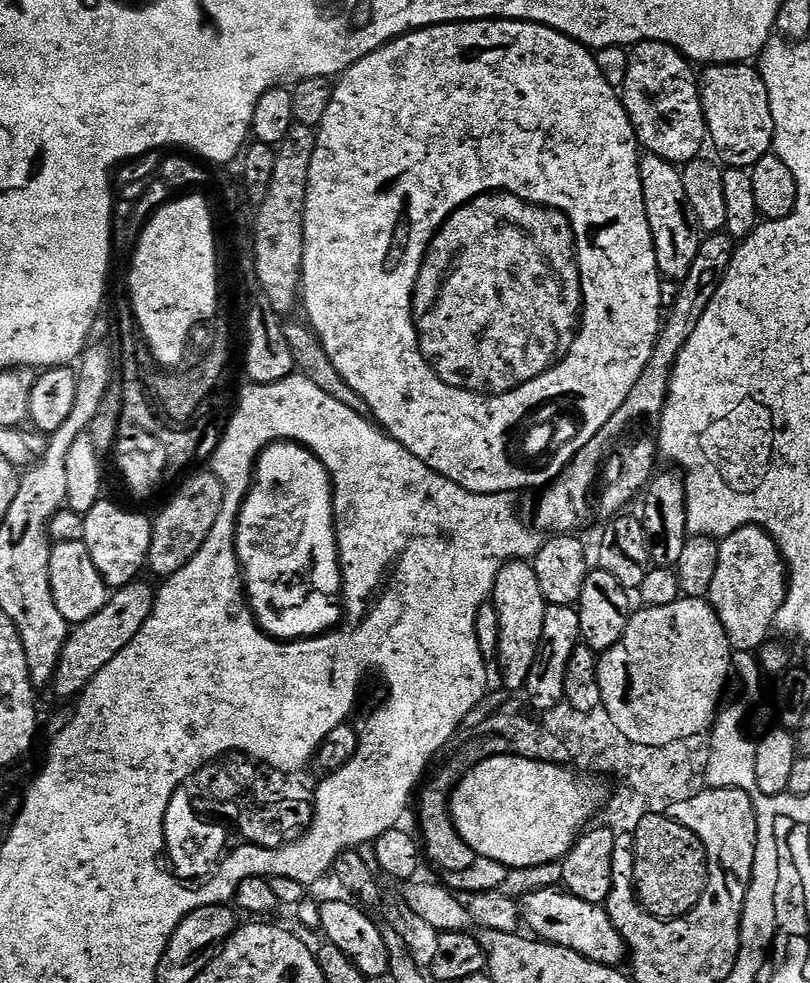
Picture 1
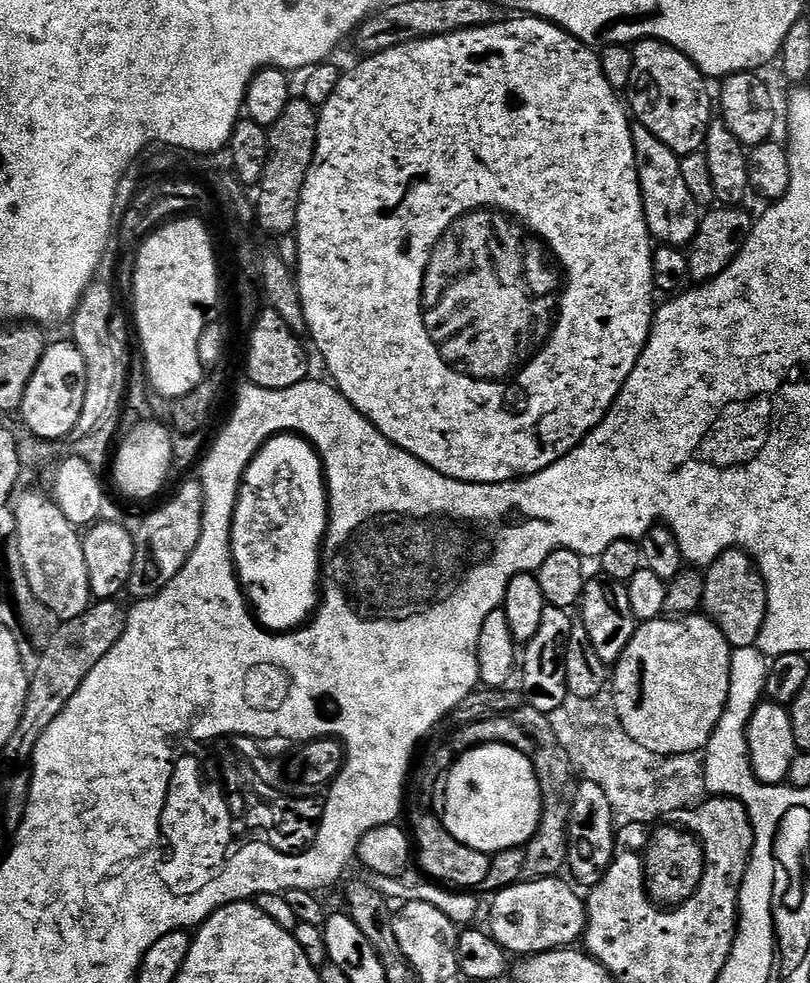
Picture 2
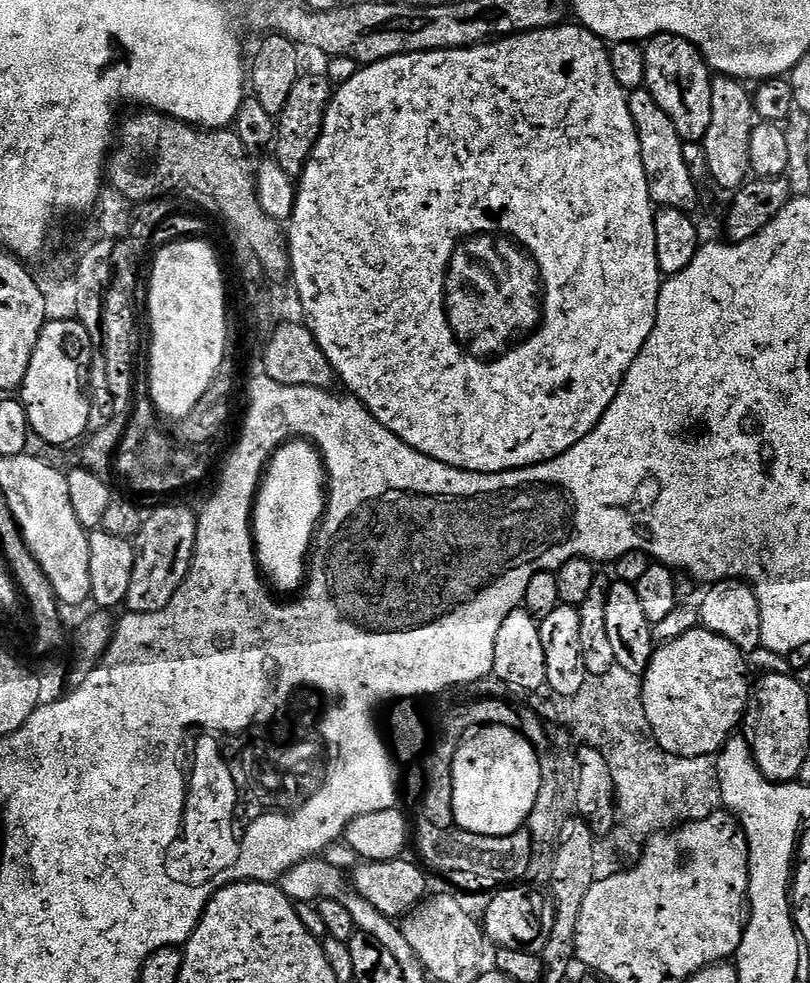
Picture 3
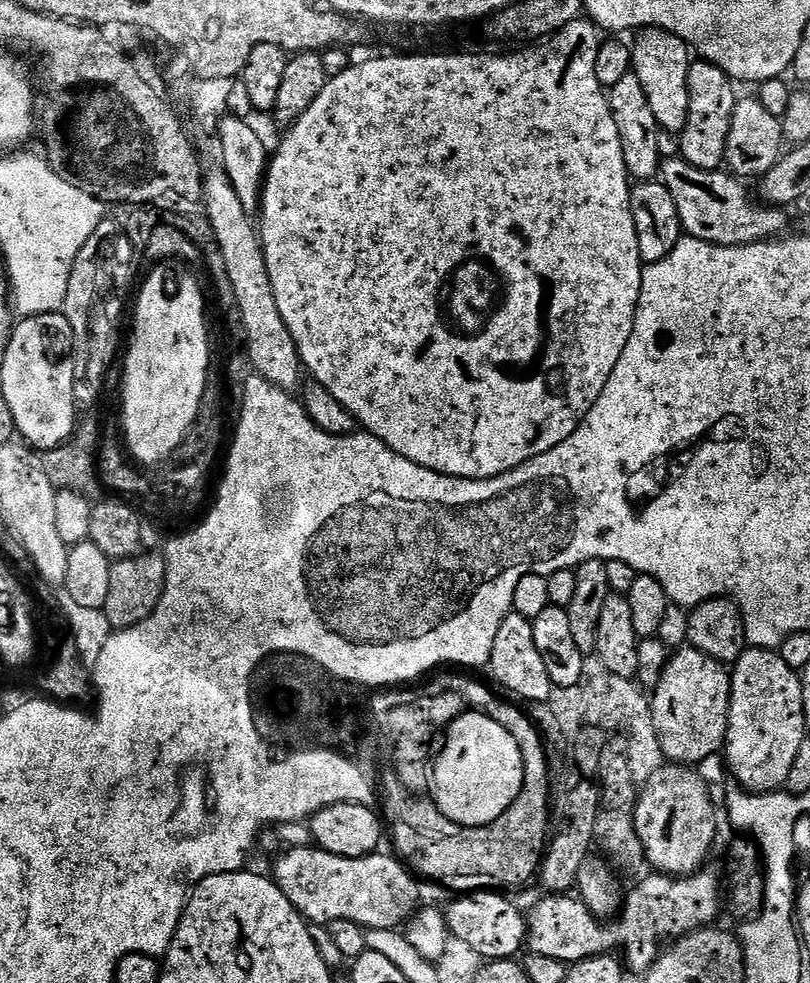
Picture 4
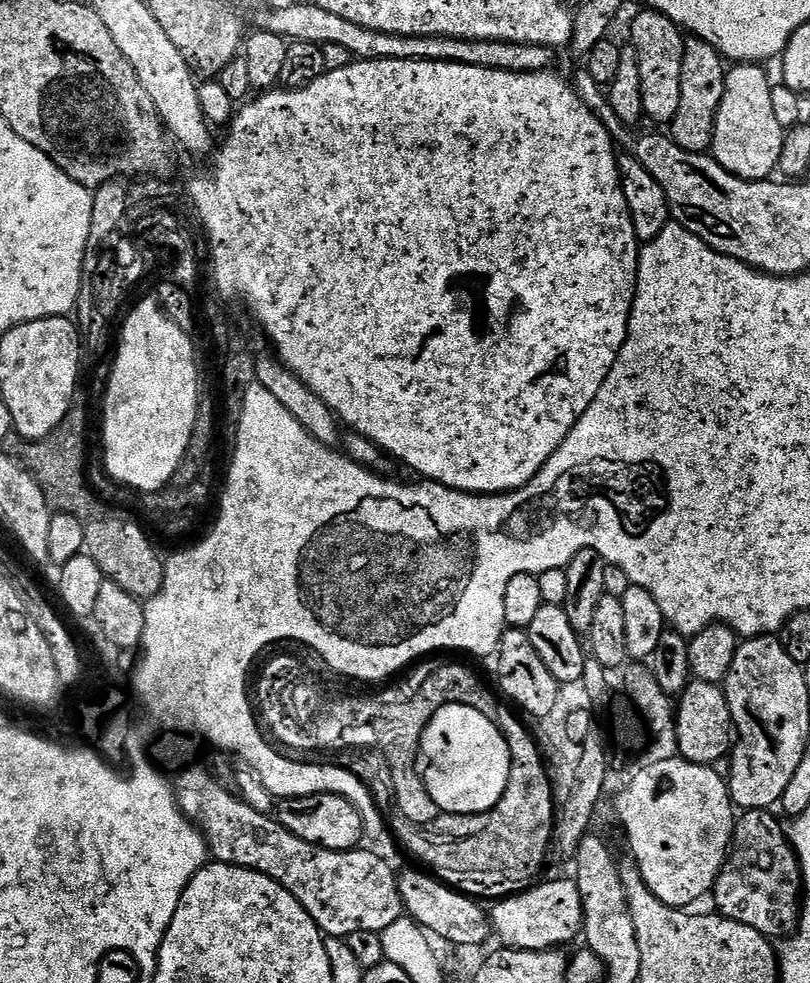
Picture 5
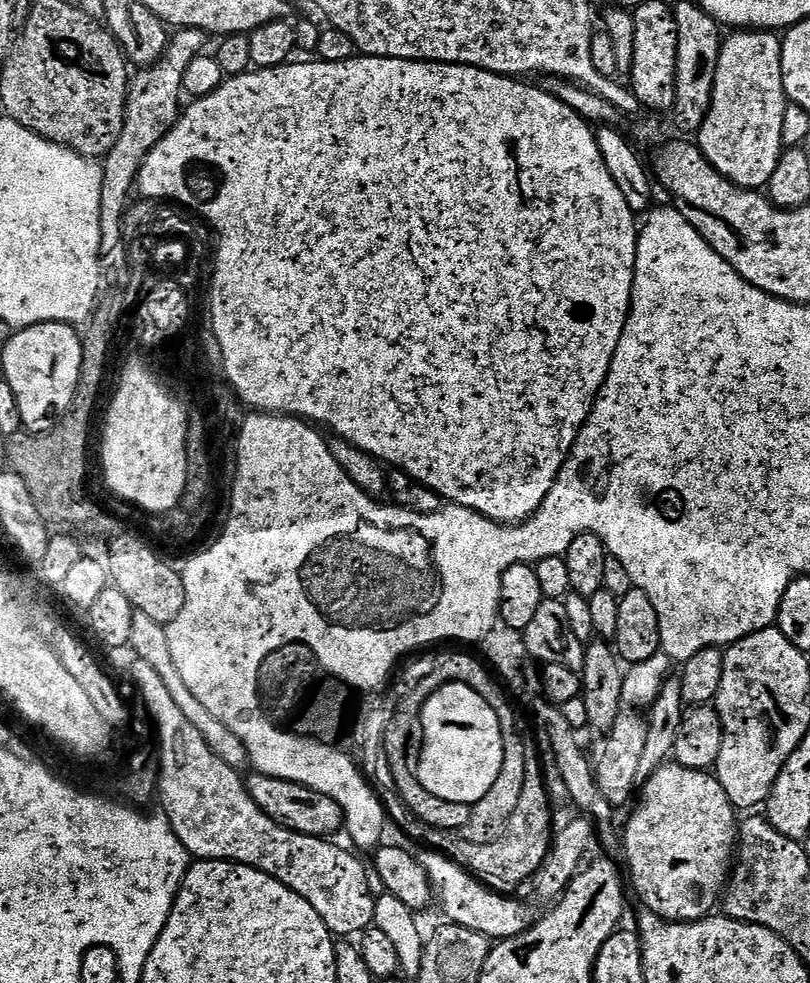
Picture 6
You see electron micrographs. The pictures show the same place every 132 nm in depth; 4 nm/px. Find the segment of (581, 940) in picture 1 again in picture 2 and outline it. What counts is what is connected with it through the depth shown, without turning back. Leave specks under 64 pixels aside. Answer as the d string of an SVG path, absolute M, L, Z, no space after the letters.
M548 876L544 879L525 880L501 888L491 898L492 928L490 935L508 954L516 958L536 956L539 952L564 950L585 935L588 910L583 895L579 896L567 880Z

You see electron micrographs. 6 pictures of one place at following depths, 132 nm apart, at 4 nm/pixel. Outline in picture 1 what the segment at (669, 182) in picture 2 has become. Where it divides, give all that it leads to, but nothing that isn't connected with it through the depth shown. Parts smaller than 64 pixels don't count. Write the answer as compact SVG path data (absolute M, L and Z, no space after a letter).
M644 154L640 157L640 177L661 277L668 279L669 276L673 282L685 280L690 274L690 266L694 266L694 258L700 253L701 237L690 219L683 171L658 156Z

